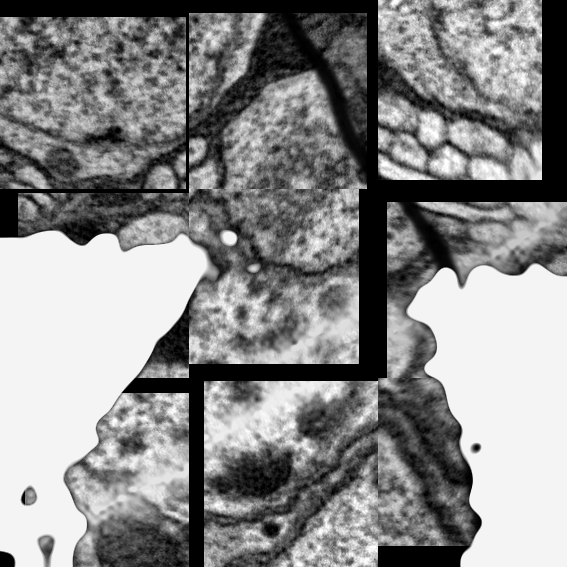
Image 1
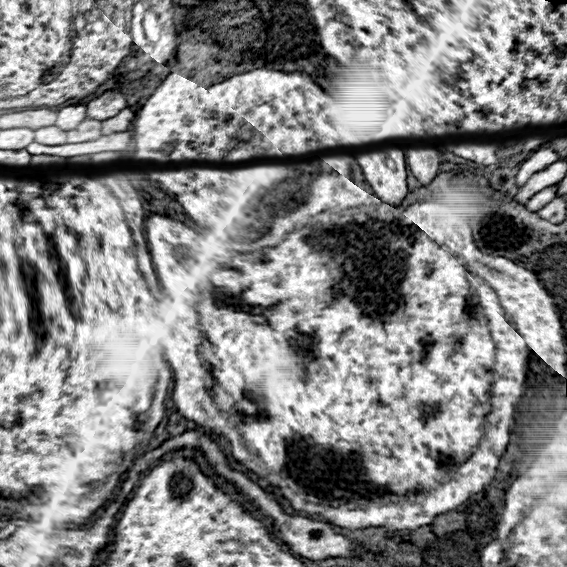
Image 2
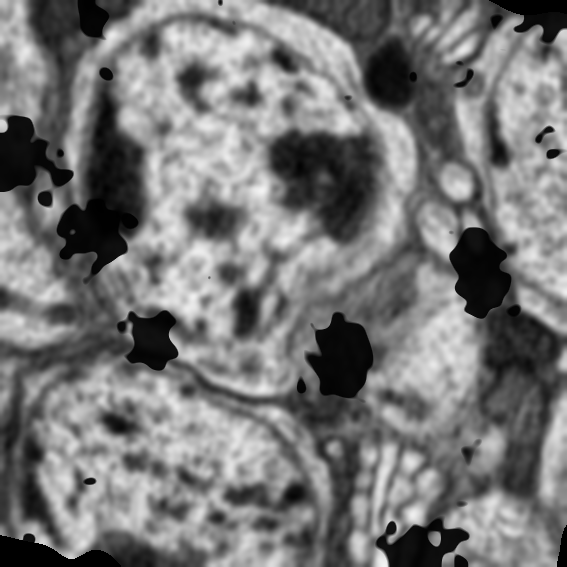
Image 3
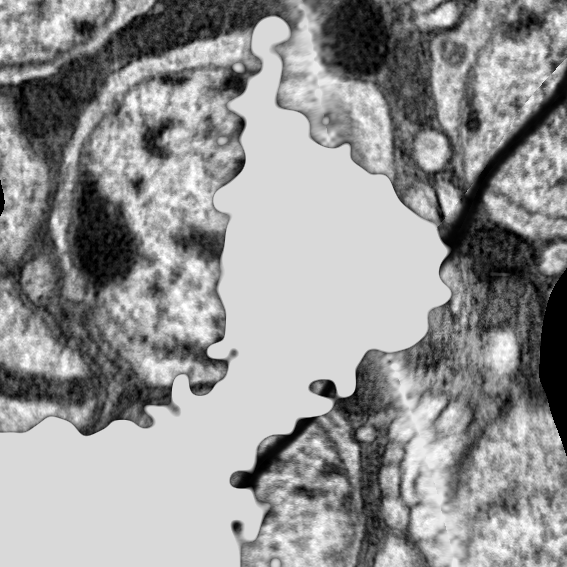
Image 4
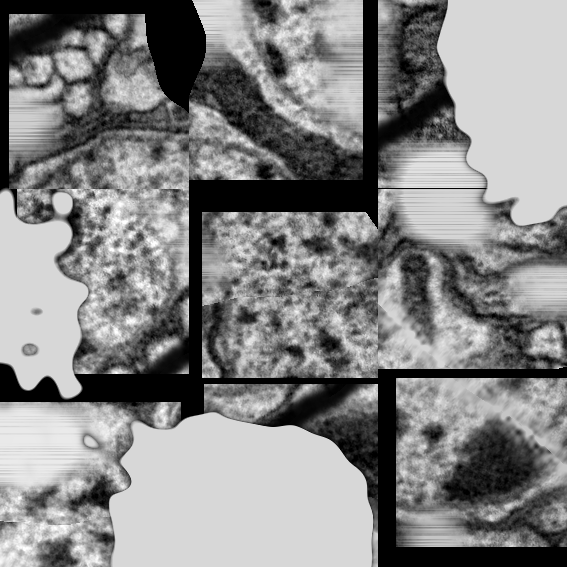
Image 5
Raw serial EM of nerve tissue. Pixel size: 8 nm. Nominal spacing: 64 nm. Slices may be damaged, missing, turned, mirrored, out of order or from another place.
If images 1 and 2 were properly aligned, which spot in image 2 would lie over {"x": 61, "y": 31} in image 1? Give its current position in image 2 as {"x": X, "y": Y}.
{"x": 527, "y": 64}

